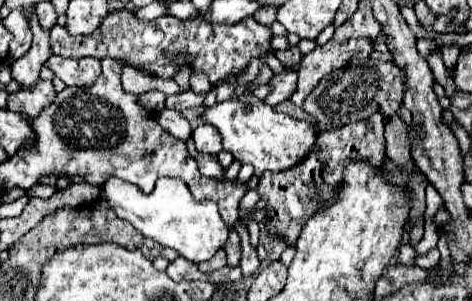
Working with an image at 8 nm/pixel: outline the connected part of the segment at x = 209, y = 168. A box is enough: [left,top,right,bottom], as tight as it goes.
[186,138,224,178]

